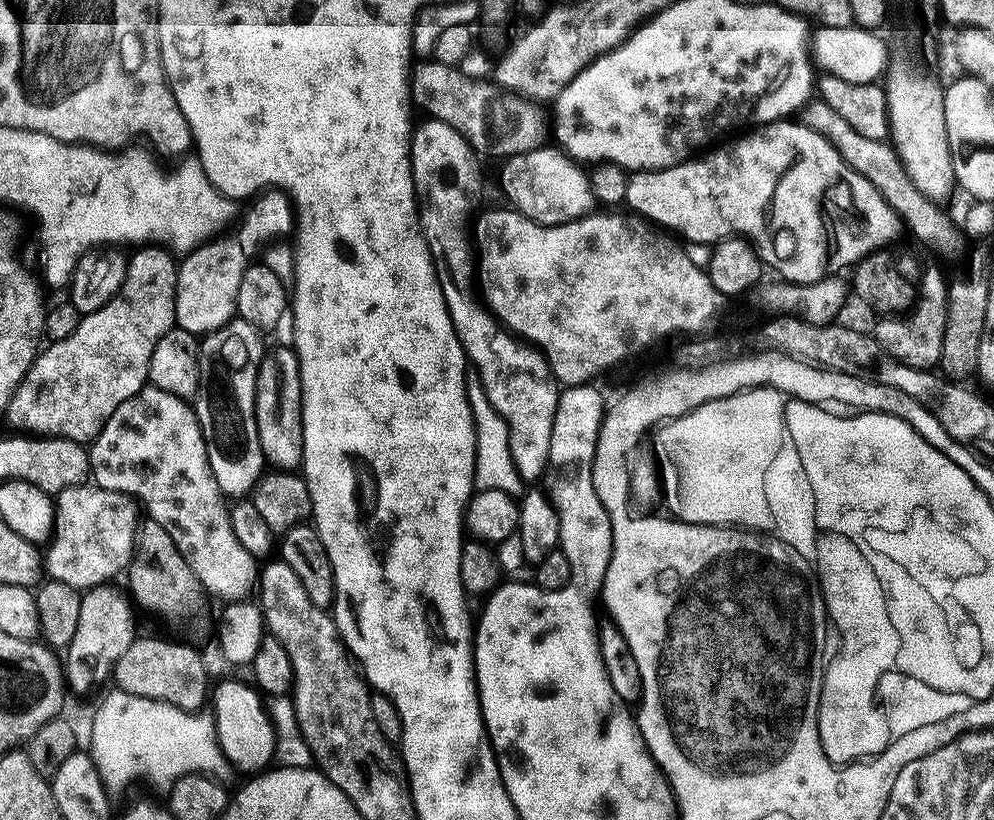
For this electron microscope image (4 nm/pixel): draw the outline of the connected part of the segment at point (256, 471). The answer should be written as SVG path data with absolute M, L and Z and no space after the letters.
M239 318L200 340L200 390L194 407L214 478L228 498L247 497L266 472L256 425L256 379L260 360L266 354L260 340L263 340L261 333L250 322Z

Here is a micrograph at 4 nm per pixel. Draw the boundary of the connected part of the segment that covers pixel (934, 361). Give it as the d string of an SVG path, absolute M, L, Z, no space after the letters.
M934 268L923 273L918 284L918 299L911 311L899 318L877 319L877 324L871 325L870 331L878 346L882 346L882 350L898 362L906 366L932 370L940 364L947 313L948 284L940 277L939 270Z

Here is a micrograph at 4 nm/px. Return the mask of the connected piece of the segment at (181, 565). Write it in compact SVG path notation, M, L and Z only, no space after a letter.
M148 518L145 521L145 524L143 521L139 525L136 550L132 554L132 563L126 569L129 588L127 591L130 593L135 607L137 609L145 608L150 615L165 620L172 628L185 628L192 636L206 635L208 632L208 608L204 605L206 593L200 586L200 580L194 574L194 570L190 570L186 558L182 558L178 546L174 546L174 538L170 538L170 534L166 534L166 530L162 530L162 526L155 520Z

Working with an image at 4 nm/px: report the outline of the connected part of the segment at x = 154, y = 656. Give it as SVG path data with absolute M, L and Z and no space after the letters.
M148 636L132 641L130 647L116 659L114 665L115 687L126 694L134 694L151 700L165 700L188 711L201 707L200 703L210 692L208 672L204 660L188 644L175 644L172 640L155 640Z

